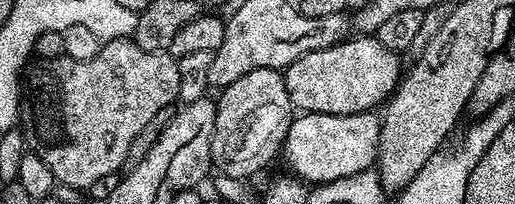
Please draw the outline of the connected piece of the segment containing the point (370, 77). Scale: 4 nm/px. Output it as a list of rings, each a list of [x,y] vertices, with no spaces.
[[[355,34],[344,38],[339,43],[313,50],[301,58],[297,58],[288,68],[282,69],[285,90],[289,90],[292,109],[300,113],[316,112],[317,114],[357,114],[358,112],[372,111],[376,106],[382,105],[391,93],[399,86],[401,68],[399,72],[400,53],[389,50],[374,35]]]

